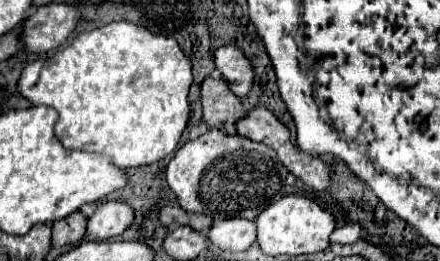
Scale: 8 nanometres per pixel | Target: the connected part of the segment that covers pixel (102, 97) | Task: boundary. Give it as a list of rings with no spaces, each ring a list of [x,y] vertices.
[[[118,21],[94,31],[78,33],[72,45],[58,49],[52,57],[26,65],[18,81],[18,91],[34,105],[48,105],[58,111],[60,117],[54,131],[64,147],[106,153],[118,167],[126,169],[150,165],[178,147],[190,119],[190,85],[192,61],[184,55],[174,37],[154,35],[146,27]]]

